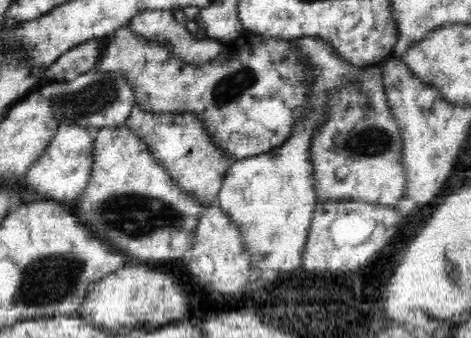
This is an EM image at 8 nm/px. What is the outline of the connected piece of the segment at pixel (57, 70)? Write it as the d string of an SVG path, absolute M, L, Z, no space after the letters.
M104 37L93 38L73 46L71 50L59 56L55 63L49 66L48 77L55 81L64 81L65 74L69 70L77 70L79 74L85 74L88 70L96 68L105 44L106 39Z

